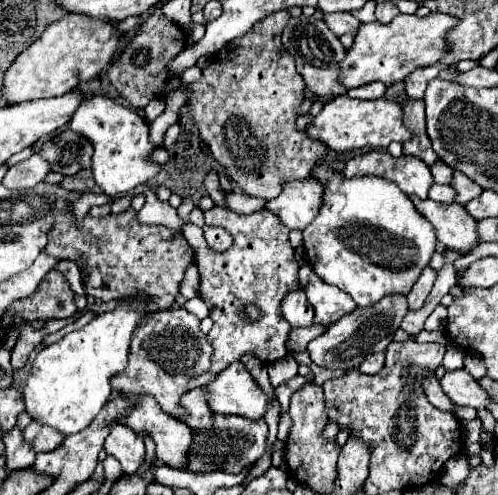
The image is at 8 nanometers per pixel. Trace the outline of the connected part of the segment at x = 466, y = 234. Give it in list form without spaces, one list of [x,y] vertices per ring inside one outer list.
[[[409,196],[415,210],[431,222],[435,228],[435,234],[439,242],[443,242],[447,248],[457,250],[461,254],[471,252],[479,244],[477,236],[477,222],[467,214],[467,210],[461,204],[439,204],[433,200],[419,200]]]

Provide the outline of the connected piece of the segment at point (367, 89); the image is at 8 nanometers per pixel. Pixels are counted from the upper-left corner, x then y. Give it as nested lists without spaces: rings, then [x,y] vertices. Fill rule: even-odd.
[[[373,82],[373,84],[359,86],[359,88],[351,88],[347,92],[347,96],[349,98],[359,98],[359,100],[377,100],[377,98],[383,98],[385,88],[387,86],[383,82]]]

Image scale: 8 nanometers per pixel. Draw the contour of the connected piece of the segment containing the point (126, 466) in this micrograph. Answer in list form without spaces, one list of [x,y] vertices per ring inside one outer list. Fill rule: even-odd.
[[[117,422],[109,424],[109,436],[105,438],[105,452],[115,456],[125,474],[135,474],[145,460],[145,444],[139,434]]]

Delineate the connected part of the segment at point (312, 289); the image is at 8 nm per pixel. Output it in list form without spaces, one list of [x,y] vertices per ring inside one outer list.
[[[313,272],[305,286],[305,294],[311,306],[315,308],[315,324],[323,324],[323,326],[333,324],[341,316],[349,314],[349,310],[353,312],[357,308],[353,298],[349,298],[349,294],[345,294],[337,286],[329,286],[327,282],[321,282],[321,278],[317,278],[317,274]]]

